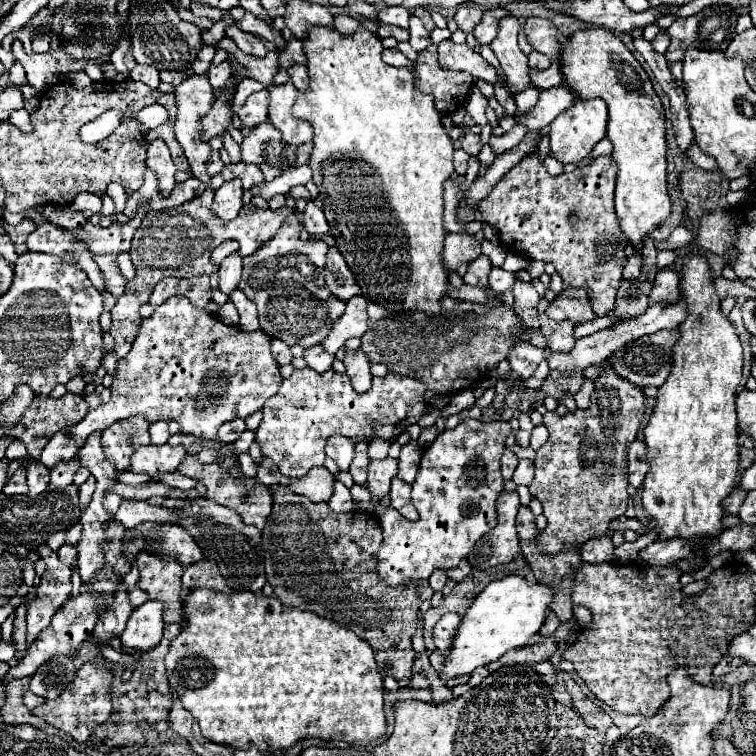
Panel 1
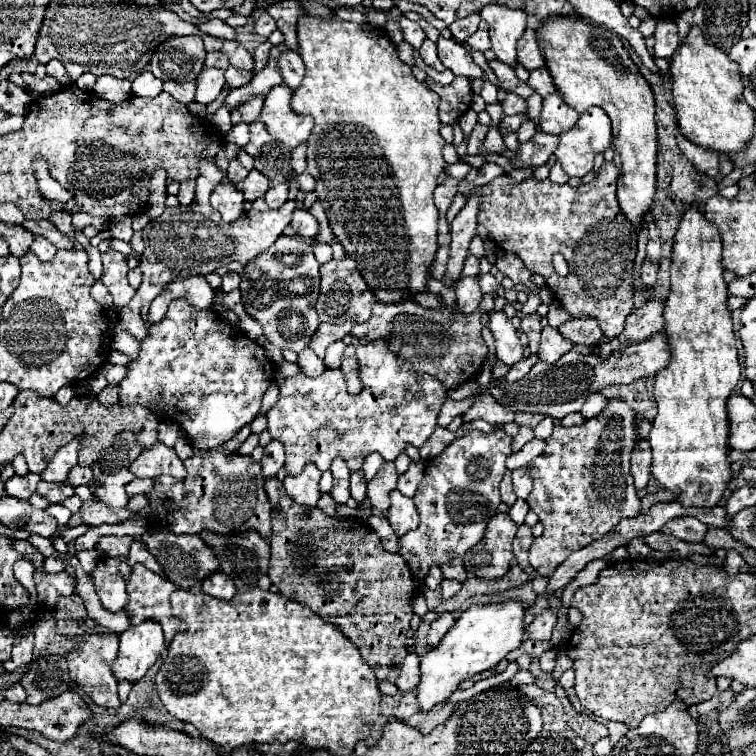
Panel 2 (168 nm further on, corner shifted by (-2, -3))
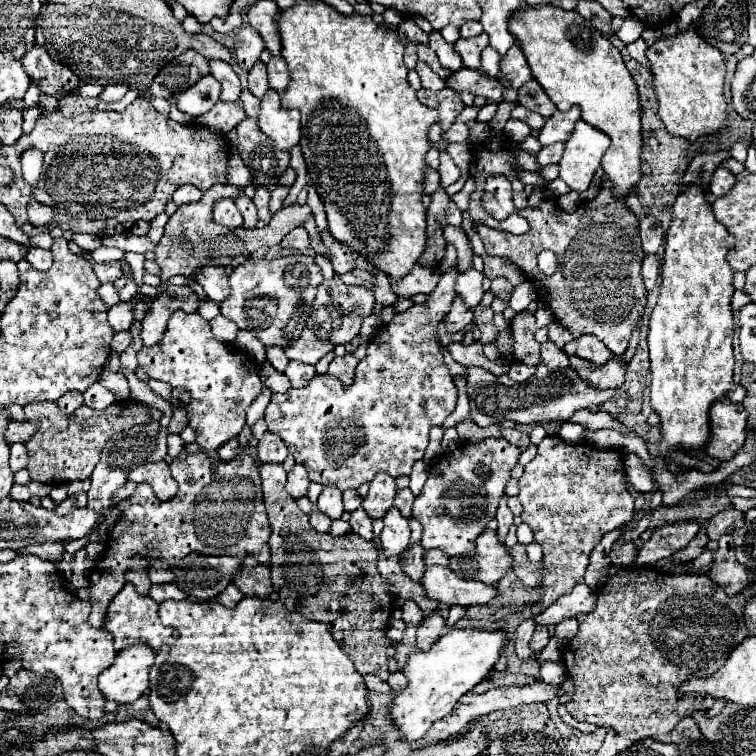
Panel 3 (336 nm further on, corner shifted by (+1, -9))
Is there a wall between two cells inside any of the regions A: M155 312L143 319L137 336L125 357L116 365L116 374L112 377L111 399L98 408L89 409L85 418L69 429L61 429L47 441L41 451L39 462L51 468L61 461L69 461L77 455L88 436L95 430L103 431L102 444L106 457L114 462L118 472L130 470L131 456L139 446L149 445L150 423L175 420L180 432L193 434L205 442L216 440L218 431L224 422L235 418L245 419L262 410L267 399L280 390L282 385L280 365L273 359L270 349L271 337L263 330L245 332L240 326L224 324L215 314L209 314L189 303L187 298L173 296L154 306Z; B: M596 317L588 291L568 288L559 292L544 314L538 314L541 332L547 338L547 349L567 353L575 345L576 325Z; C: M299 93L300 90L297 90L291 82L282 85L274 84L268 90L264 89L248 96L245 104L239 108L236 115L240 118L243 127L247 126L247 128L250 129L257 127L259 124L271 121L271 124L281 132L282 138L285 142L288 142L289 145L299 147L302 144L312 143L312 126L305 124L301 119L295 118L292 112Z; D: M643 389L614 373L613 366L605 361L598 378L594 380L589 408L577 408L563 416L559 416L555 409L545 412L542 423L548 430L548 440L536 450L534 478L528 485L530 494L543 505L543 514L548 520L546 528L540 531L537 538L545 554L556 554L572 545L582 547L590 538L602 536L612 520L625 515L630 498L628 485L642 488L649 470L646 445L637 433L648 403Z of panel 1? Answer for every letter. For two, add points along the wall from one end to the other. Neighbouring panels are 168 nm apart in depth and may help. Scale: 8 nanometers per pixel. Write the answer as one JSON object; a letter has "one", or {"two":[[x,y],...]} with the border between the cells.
{"A":{"two":[[149,423],[142,415],[137,414],[113,421],[103,431]]},"B":{"two":[[544,314],[557,321],[570,320],[575,325]]},"C":{"two":[[269,89],[267,115],[270,120]]},"D":{"two":[[637,438],[628,446],[627,450],[627,464],[625,466],[628,484]]}}

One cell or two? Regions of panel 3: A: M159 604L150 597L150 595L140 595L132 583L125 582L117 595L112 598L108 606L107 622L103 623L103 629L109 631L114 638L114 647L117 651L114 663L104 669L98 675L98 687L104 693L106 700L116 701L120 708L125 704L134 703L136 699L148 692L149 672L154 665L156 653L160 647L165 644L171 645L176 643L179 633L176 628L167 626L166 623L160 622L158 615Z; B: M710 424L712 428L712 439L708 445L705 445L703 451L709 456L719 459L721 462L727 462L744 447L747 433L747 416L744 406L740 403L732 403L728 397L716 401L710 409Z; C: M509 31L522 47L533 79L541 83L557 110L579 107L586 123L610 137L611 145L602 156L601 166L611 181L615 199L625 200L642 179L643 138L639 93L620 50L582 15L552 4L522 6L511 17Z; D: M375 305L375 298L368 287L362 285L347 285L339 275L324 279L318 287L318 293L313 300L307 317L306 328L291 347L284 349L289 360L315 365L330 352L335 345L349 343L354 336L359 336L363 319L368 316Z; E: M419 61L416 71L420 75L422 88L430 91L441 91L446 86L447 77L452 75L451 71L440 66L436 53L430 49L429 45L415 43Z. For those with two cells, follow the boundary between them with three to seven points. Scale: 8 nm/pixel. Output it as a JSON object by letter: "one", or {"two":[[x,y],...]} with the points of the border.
{"A":{"two":[[156,651],[146,643],[137,642],[130,646],[125,646],[117,652]]},"B":"one","C":"one","D":{"two":[[306,328],[309,328],[320,338],[330,339],[335,344]]},"E":{"two":[[419,61],[423,60],[445,80]]}}

